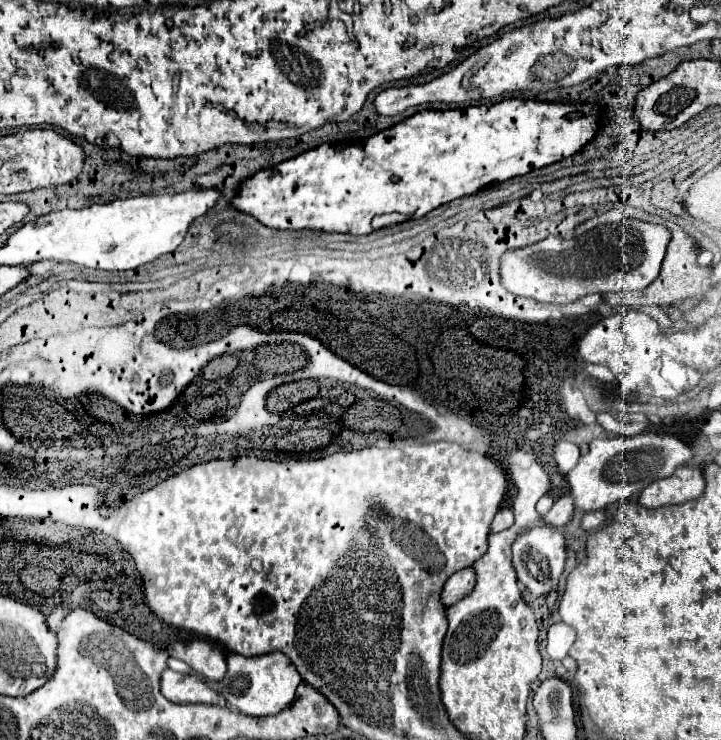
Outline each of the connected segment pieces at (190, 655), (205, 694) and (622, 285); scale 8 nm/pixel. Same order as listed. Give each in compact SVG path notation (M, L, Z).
M193 640L189 644L171 644L169 654L187 662L203 678L221 680L225 676L227 670L225 654L219 646L207 640Z
M167 668L161 674L161 694L177 704L217 704L217 692L195 674L179 674Z
M641 220L605 224L571 240L545 238L527 248L505 252L501 258L501 280L507 290L537 302L575 302L593 292L643 290L659 276L669 242L671 232L663 224Z

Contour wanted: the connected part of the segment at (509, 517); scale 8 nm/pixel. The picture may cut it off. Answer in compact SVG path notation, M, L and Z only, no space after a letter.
M501 508L501 510L495 514L493 522L491 522L491 532L507 530L511 524L513 524L513 512L511 512L511 508Z

